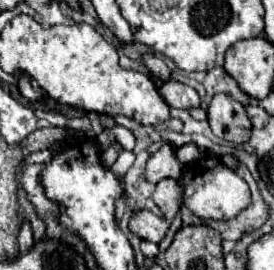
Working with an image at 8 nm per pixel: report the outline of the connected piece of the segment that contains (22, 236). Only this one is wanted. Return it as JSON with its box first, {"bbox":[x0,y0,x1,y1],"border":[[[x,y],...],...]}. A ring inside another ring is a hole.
{"bbox":[18,224,34,254],"border":[[[22,224],[22,230],[20,230],[20,234],[18,234],[18,244],[20,244],[20,254],[30,252],[30,248],[34,246],[32,232],[30,232],[30,226],[28,226],[28,224]]]}

